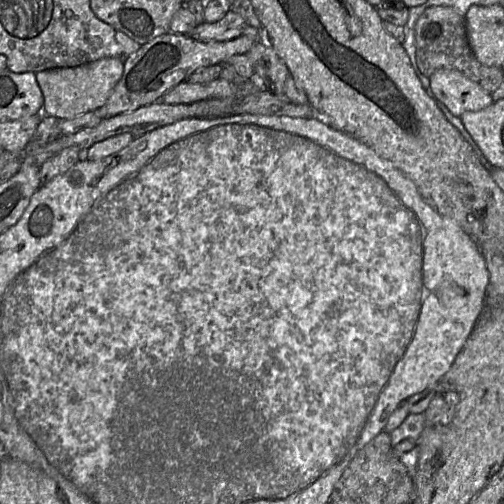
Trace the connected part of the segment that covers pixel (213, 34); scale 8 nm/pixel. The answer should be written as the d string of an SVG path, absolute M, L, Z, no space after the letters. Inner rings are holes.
M228 9L225 16L214 23L203 22L188 35L201 42L222 42L233 40L250 32L245 20L238 13Z

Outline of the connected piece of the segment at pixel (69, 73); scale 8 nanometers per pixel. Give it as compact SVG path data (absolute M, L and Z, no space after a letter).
M103 58L72 68L54 68L35 73L43 93L42 115L54 116L60 120L71 119L105 105L124 71L124 59Z

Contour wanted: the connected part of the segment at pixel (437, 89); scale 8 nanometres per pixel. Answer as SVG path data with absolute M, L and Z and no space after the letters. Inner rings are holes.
M439 69L429 80L433 97L454 116L480 111L494 102L491 93L457 70Z

